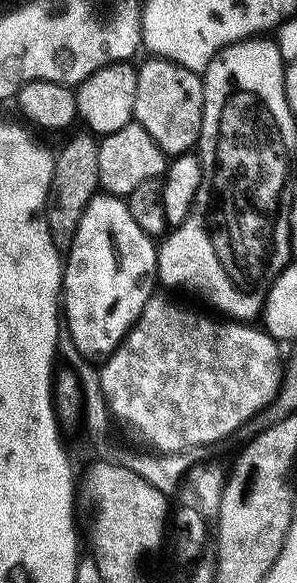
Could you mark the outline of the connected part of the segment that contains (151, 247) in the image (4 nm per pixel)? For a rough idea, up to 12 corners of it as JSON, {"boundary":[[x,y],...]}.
{"boundary":[[95,196],[64,266],[84,357],[116,353],[155,297],[158,246]]}

